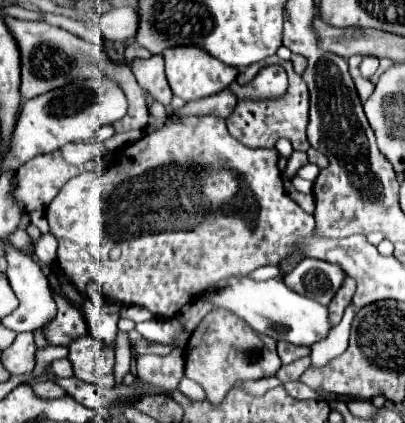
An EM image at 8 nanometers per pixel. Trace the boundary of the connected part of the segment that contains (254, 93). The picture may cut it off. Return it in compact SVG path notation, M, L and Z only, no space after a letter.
M272 65L272 67L266 67L264 71L260 71L258 77L252 81L252 85L240 87L240 85L234 83L230 86L230 89L240 101L243 98L254 100L275 99L284 93L286 87L288 87L288 81L286 81L284 69L278 67L278 65Z

